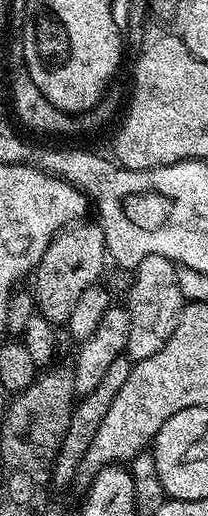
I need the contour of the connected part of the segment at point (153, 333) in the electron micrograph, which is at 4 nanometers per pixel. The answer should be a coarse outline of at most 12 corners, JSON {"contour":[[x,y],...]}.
{"contour":[[147,255],[125,308],[126,356],[155,355],[185,304],[178,268]]}

